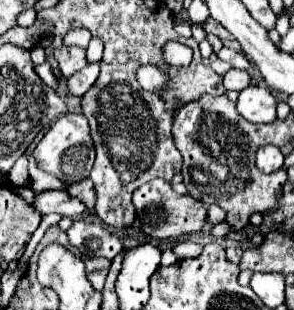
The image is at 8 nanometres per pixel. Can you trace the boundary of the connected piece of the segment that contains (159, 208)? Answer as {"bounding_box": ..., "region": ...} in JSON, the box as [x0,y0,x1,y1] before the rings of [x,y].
{"bounding_box":[133,179,207,239],"region":[[[153,179],[137,187],[137,191],[133,193],[133,205],[137,209],[137,215],[141,215],[143,219],[143,233],[155,239],[177,239],[181,235],[197,233],[207,221],[207,209],[197,199],[193,199],[191,195],[175,193],[173,187],[163,179]]]}

